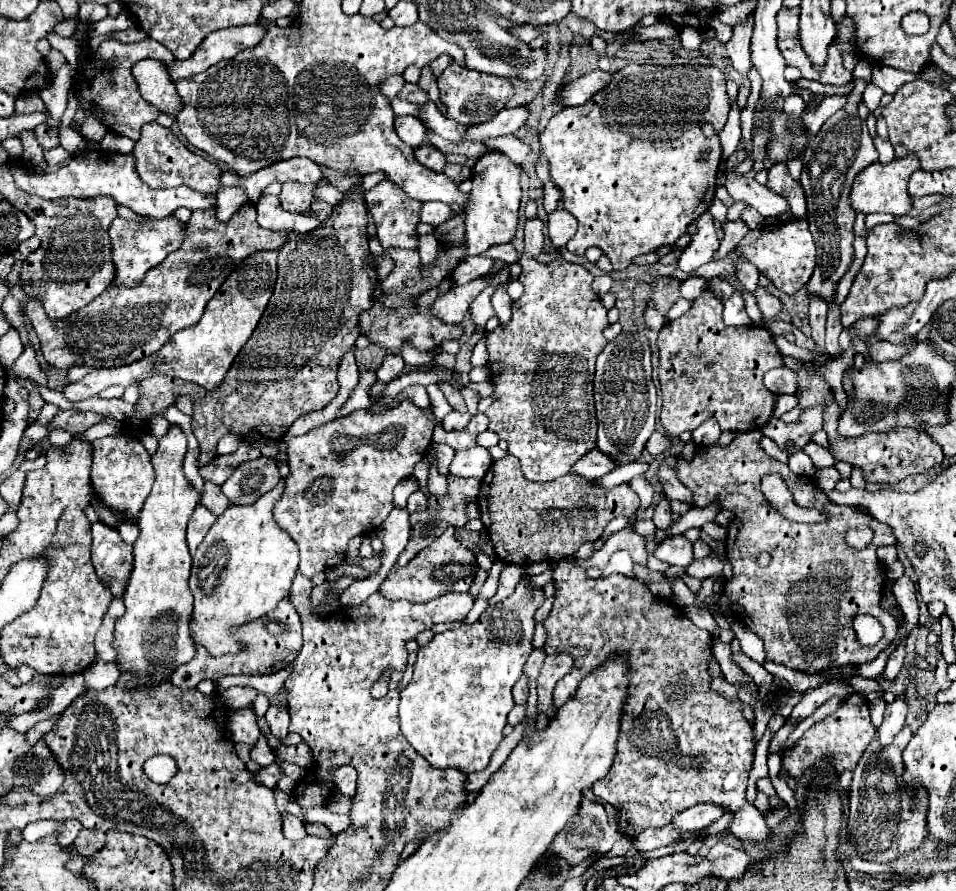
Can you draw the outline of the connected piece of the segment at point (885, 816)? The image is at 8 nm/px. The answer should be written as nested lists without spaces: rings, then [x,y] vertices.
[[[904,726],[900,734],[896,734],[894,742],[880,752],[876,748],[876,738],[864,752],[860,764],[854,770],[852,788],[850,788],[850,808],[848,808],[848,840],[852,842],[856,854],[862,860],[870,862],[890,862],[896,860],[912,850],[922,846],[926,838],[926,824],[924,824],[924,808],[916,808],[912,812],[912,804],[908,804],[908,792],[902,788],[902,750],[906,748],[908,740],[912,738],[912,730]]]

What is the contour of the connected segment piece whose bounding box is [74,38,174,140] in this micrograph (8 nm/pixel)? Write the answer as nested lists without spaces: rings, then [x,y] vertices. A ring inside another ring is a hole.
[[[144,38],[142,42],[136,42],[136,44],[122,44],[118,40],[106,40],[100,44],[100,48],[96,48],[96,52],[86,52],[86,60],[84,60],[86,64],[80,66],[80,74],[76,74],[76,80],[74,80],[74,86],[80,94],[78,106],[84,110],[90,110],[108,130],[120,136],[128,136],[132,140],[140,136],[140,128],[146,122],[156,120],[156,116],[160,114],[146,100],[142,100],[138,92],[138,84],[132,76],[132,66],[144,58],[160,60],[164,66],[168,66],[174,60],[172,52],[168,52],[162,44],[158,44],[152,38]],[[96,60],[100,60],[102,64],[98,66]]]

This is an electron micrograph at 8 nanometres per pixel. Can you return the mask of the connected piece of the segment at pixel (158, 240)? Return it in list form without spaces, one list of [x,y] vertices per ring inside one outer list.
[[[168,216],[164,220],[152,220],[146,222],[132,222],[126,218],[116,218],[108,230],[112,240],[112,258],[116,264],[116,286],[132,286],[138,284],[140,278],[160,264],[170,252],[178,250],[184,242],[184,222],[176,220],[174,216]]]

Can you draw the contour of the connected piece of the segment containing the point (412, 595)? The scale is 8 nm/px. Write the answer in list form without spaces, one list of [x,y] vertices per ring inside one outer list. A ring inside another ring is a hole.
[[[455,528],[447,530],[436,538],[430,546],[416,554],[406,568],[392,568],[388,578],[380,584],[380,592],[388,600],[408,600],[408,602],[430,602],[446,592],[468,592],[478,570],[475,554],[460,545],[455,538]]]

